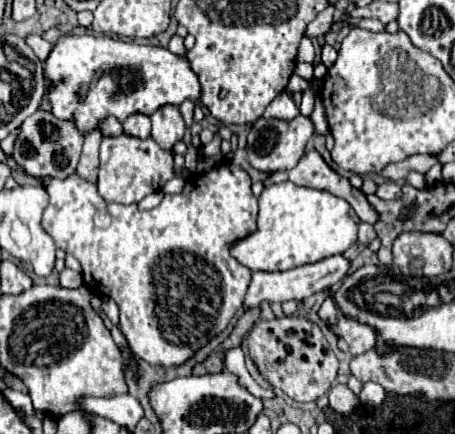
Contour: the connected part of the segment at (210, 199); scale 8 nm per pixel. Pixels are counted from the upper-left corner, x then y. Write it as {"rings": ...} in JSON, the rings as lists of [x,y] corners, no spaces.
{"rings":[[[233,163],[227,165],[219,165],[215,169],[211,169],[209,173],[205,175],[197,175],[197,177],[191,177],[183,189],[183,193],[177,193],[177,195],[165,195],[163,201],[151,209],[151,211],[141,211],[135,203],[133,205],[117,205],[117,203],[107,203],[99,191],[97,191],[97,185],[95,183],[89,183],[89,181],[83,181],[77,173],[73,173],[71,177],[65,177],[63,181],[55,179],[55,177],[39,177],[41,185],[47,189],[47,193],[51,195],[51,201],[49,201],[49,207],[45,209],[43,213],[43,229],[53,237],[55,245],[61,247],[65,253],[71,253],[73,257],[77,257],[77,261],[81,263],[81,273],[83,273],[83,281],[85,285],[97,293],[97,285],[99,285],[99,293],[101,295],[107,295],[113,297],[119,305],[119,311],[121,311],[121,331],[123,335],[127,337],[129,341],[129,347],[133,349],[133,353],[137,357],[141,357],[143,361],[147,363],[165,363],[165,367],[179,367],[183,365],[187,359],[191,359],[201,347],[205,347],[215,335],[219,335],[231,321],[231,317],[241,309],[241,303],[243,303],[243,297],[245,297],[245,291],[249,287],[249,281],[251,281],[251,271],[247,267],[243,267],[241,263],[237,263],[231,253],[229,253],[229,243],[235,241],[235,239],[241,239],[249,233],[255,231],[255,217],[257,217],[257,197],[251,193],[251,179],[249,175],[235,167]]]}

